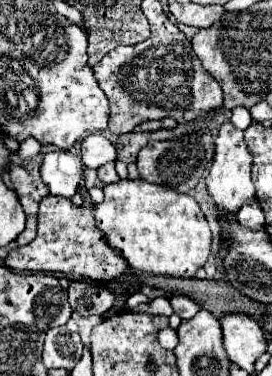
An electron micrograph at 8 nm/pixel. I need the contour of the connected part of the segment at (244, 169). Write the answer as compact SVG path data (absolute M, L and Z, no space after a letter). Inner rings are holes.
M225 121L219 127L219 135L215 139L215 157L211 171L207 175L207 193L219 207L221 215L237 215L237 211L255 201L255 185L251 181L251 155L243 143L243 133L231 121Z

